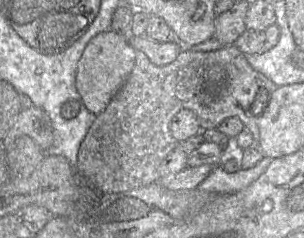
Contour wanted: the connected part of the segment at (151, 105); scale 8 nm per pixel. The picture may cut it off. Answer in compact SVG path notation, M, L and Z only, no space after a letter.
M234 44L207 52L184 48L172 63L165 66L153 64L142 51L136 50L135 54L135 64L126 82L106 109L97 115L80 145L77 175L84 176L93 187L103 194L111 194L130 191L159 180L162 161L179 144L171 133L170 122L181 109L193 111L202 130L218 128L226 118L237 116L258 143L257 118L267 107L272 93L278 86L253 69L247 62L246 55Z

